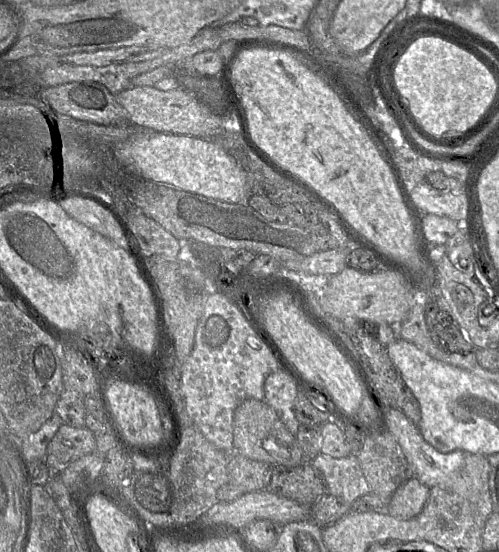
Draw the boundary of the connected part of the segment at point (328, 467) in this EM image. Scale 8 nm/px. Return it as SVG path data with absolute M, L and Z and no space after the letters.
M319 453L311 464L323 474L326 493L342 498L349 504L370 492L356 454L332 458Z

